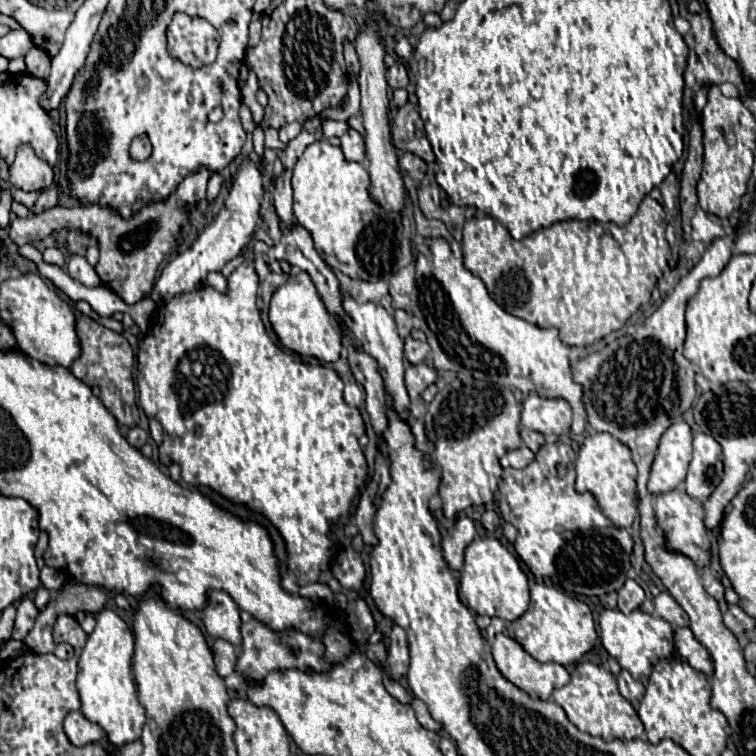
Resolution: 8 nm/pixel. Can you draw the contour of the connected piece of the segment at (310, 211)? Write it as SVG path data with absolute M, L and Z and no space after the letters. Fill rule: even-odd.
M317 140L305 148L293 170L293 214L299 226L311 232L315 250L333 268L349 278L377 282L391 278L413 262L411 240L403 232L401 214L387 212L371 198L371 180L363 164L349 162L341 148Z

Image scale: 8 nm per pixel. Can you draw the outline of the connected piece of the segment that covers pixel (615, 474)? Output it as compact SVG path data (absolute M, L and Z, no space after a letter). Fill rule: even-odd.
M593 432L585 438L577 462L577 480L575 490L577 492L591 492L601 508L601 512L619 528L629 528L637 516L635 506L635 476L637 468L633 464L631 452L625 444L615 440L609 432Z

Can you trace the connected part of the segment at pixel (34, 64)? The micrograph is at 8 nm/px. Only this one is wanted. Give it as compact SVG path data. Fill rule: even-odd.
M31 48L25 56L25 62L27 62L27 72L31 76L47 80L51 70L51 58L47 56L47 52L43 52L41 48Z

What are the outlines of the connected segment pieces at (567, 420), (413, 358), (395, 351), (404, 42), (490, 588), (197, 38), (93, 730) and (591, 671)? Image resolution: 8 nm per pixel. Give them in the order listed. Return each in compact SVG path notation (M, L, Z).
M529 394L523 400L523 410L521 410L521 424L525 428L531 428L541 434L567 434L571 426L571 406L557 398L557 400L547 400L539 398L537 394Z
M411 336L405 338L405 358L407 358L411 364L421 364L427 354L429 354L429 344L427 344L427 342L413 340Z
M343 292L343 310L345 310L347 318L351 318L351 326L347 326L347 328L355 336L357 344L379 362L383 384L385 384L387 392L393 396L395 410L399 410L401 416L407 416L409 414L409 396L407 396L407 390L405 390L405 384L403 384L403 372L405 372L405 366L403 366L403 340L397 334L393 314L389 314L383 306L379 310L379 306L375 302L357 302L351 296L351 292Z
M405 36L397 40L395 52L397 52L397 56L399 56L401 60L409 60L409 58L411 58L411 54L413 54L413 48L411 48L411 44L409 44L409 40L407 40Z
M475 538L465 548L465 566L461 572L461 592L475 614L499 616L507 622L519 618L529 606L529 586L527 576L519 568L517 558L501 546L497 538Z
M175 12L167 26L169 56L181 60L191 68L211 64L219 50L219 32L213 24L199 16Z
M69 712L65 718L65 734L71 740L71 744L75 746L85 746L91 742L101 744L107 752L111 752L111 744L107 742L107 734L103 732L103 728L99 728L99 724L89 722L81 712Z
M579 662L571 670L571 680L567 686L553 692L553 700L565 710L567 718L581 730L591 736L601 736L605 740L615 738L639 738L643 736L643 722L639 720L635 708L629 700L625 700L619 690L613 674L603 666L591 662Z

